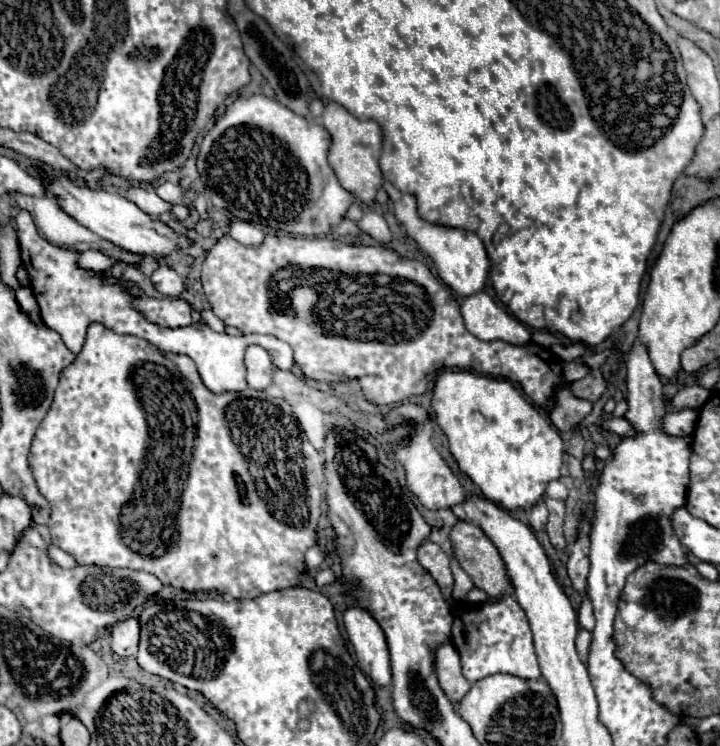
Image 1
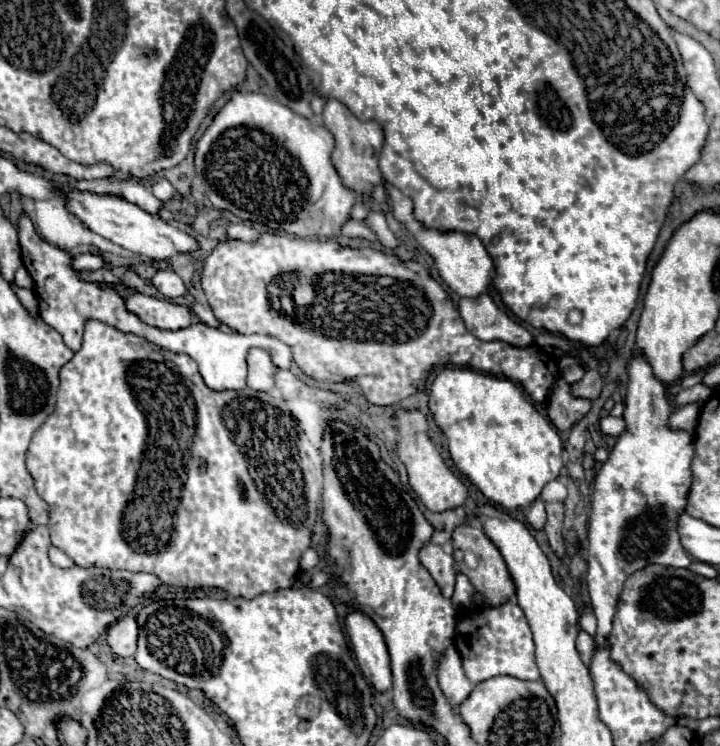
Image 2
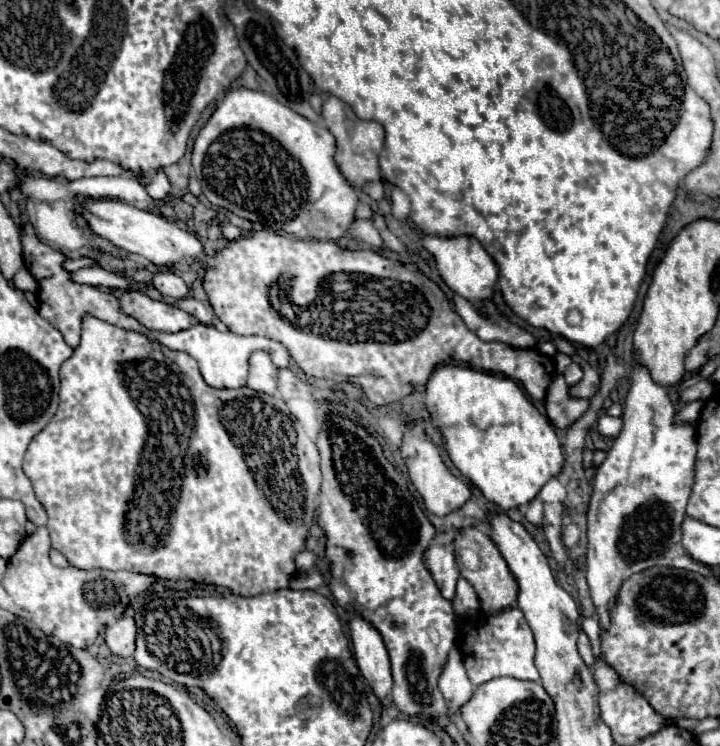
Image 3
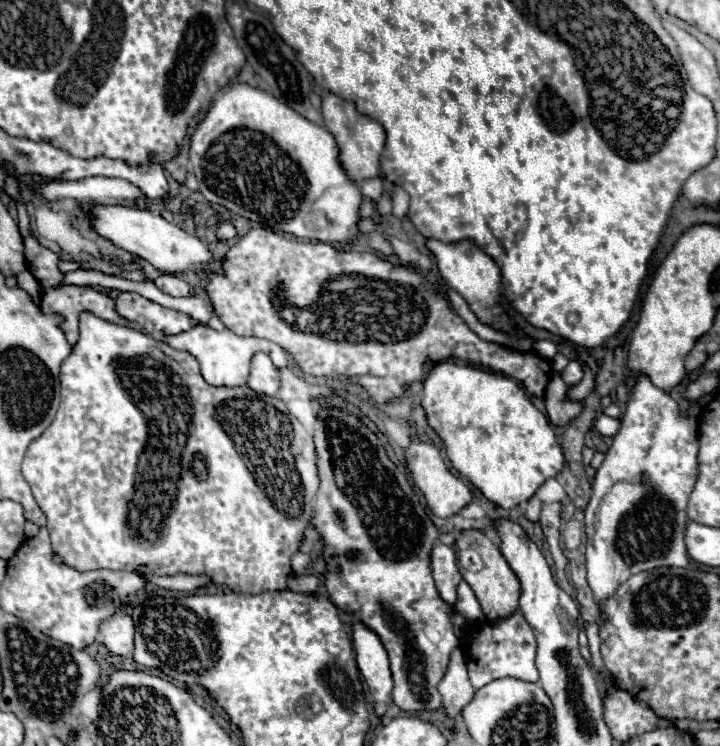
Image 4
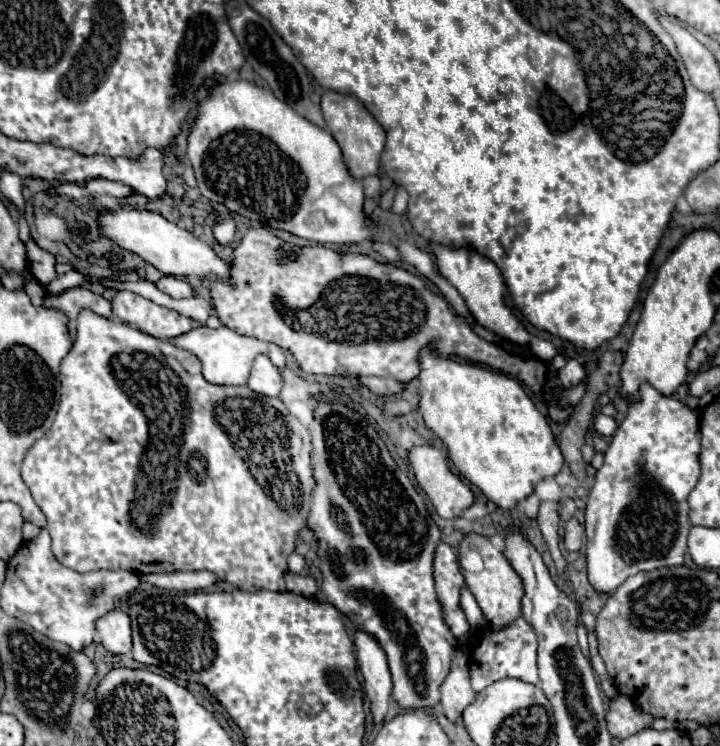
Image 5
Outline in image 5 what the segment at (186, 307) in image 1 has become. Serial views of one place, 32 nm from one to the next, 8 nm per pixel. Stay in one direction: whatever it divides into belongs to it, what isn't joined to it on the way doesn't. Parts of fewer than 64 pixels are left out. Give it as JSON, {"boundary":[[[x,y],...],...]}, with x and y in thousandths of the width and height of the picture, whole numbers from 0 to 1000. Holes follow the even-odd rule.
{"boundary":[[[164,391],[156,399],[156,416],[158,424],[164,424],[169,432],[183,434],[194,445],[225,456],[250,450],[267,440],[267,426],[219,410],[186,391]]]}

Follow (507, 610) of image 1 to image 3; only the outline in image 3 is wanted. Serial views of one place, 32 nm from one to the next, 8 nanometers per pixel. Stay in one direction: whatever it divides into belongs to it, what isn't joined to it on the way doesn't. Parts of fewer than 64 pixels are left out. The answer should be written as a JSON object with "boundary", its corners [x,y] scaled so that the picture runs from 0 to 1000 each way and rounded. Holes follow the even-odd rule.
{"boundary":[[[719,812],[700,815],[661,828],[642,828],[633,853],[636,869],[644,879],[650,909],[658,920],[667,920],[692,906],[711,906],[719,912],[747,912],[750,903],[742,893],[742,855],[739,845]]]}

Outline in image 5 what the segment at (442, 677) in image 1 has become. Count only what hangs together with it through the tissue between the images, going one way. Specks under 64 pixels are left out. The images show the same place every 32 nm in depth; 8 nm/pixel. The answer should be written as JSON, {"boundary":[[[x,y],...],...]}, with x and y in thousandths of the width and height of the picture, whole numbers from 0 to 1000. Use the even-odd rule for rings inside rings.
{"boundary":[[[639,869],[628,879],[628,893],[619,912],[611,920],[611,930],[617,957],[628,968],[633,968],[642,960],[642,952],[661,936],[661,928],[656,925],[650,906],[650,877]]]}

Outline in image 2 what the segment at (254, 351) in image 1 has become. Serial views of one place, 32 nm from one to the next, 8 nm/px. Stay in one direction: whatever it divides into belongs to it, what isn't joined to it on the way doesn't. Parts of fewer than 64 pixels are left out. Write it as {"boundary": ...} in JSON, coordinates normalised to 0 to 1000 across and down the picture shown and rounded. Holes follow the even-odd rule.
{"boundary":[[[350,466],[342,477],[342,485],[344,485],[344,520],[372,525],[381,517],[381,499],[383,499],[375,475],[364,466]]]}

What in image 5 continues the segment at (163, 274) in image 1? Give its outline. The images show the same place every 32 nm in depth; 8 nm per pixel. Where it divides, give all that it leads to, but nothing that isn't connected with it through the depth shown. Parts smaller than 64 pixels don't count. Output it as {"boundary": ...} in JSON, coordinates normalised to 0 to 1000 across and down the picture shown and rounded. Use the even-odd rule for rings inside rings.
{"boundary":[[[225,370],[217,378],[217,383],[219,383],[219,389],[231,391],[239,399],[264,399],[269,394],[267,386],[264,386],[264,381],[256,378],[253,373],[244,373],[244,370]]]}

